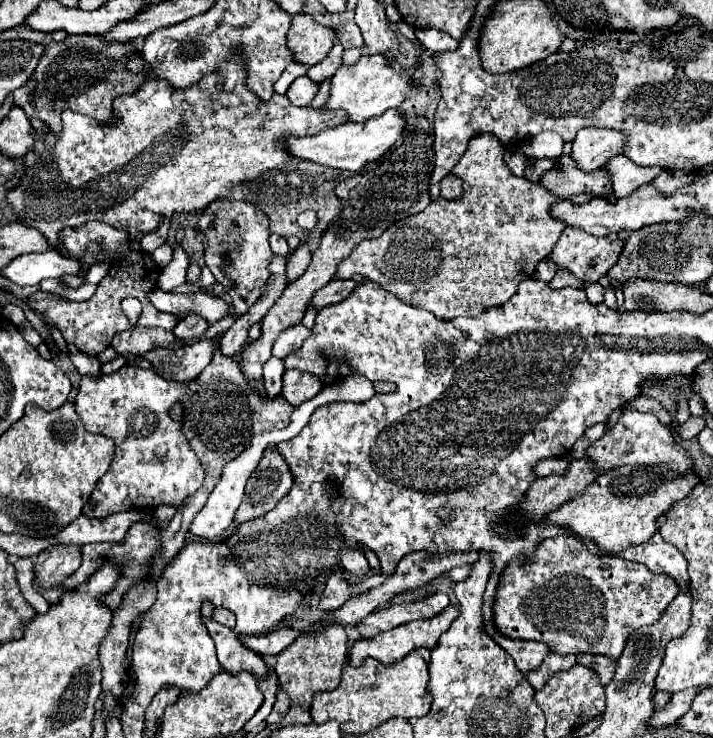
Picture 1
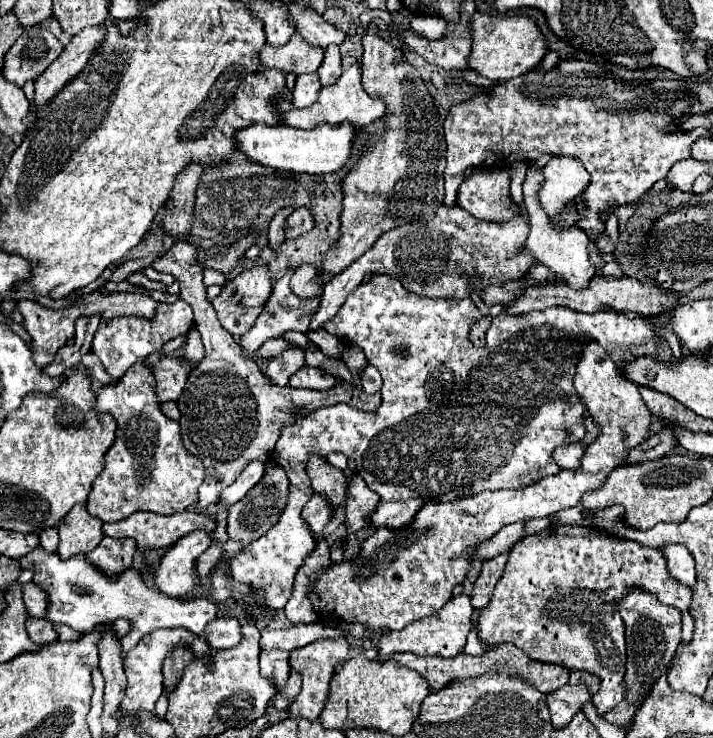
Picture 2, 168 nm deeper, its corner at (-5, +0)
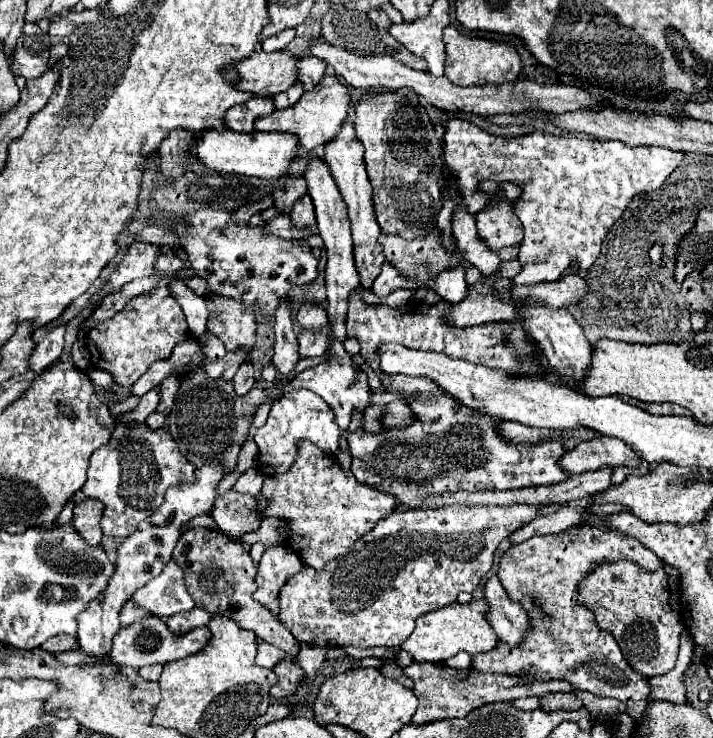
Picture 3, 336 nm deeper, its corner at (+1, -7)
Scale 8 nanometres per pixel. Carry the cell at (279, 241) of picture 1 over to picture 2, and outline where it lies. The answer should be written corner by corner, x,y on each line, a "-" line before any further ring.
298,207
288,219
286,219
286,239
292,241
304,233
308,233
314,227
314,215
306,207

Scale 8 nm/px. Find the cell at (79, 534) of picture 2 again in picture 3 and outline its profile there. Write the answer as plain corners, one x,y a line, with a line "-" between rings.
84,500
74,506
74,516
72,516
72,526
76,532
86,540
86,544
98,546
102,540
102,530
100,530
100,518
102,518
104,504
98,500

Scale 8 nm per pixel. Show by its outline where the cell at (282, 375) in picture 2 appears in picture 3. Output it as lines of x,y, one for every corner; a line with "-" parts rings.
284,304
276,310
276,324
274,324
276,340
274,340
274,356
272,364
282,376
288,376
294,372
300,354
296,352
296,334
292,330
292,318
290,318
290,304

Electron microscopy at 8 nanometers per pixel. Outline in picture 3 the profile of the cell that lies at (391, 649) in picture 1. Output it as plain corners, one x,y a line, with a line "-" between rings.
472,600
470,604
456,602
436,612
428,612
416,620
414,632
400,646
400,650
406,650
408,654
412,654
414,662
444,662
460,650
468,654
488,652
498,644
498,636
494,634
490,624
484,620
486,612
488,612
488,604
484,600

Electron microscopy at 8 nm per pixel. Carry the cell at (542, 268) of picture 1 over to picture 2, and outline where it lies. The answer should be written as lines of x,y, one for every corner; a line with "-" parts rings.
530,163
526,181
522,185
522,189
524,189
524,205
526,205
528,215
530,215
530,235
528,235
522,251
530,253
534,259
546,263
570,287
582,289
582,285
586,285
586,281
590,281
590,277
596,273
596,269
592,267
592,263
588,259
590,241
586,239
586,233
582,233
578,227
568,227
568,229
552,227
550,217
544,213
542,205
538,205
538,185
542,185
542,169
536,169
534,163

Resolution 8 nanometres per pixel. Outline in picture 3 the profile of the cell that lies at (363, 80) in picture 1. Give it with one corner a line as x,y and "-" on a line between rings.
326,74
320,80
320,84
314,90
304,92
304,96
292,108
276,110
270,116
256,118
254,128
262,130
262,132
294,132
294,134
298,134
302,148
312,150
316,146
326,146
336,136
336,132
340,132
344,120
348,118
350,106
352,106
350,88
344,82
340,82
338,76

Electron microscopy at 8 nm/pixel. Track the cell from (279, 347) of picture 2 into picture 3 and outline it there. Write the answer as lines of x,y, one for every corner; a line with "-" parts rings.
250,360
244,362
244,364
238,368
238,372
236,372
236,376
234,376
236,394
246,394
246,392
254,386
254,382
256,382
254,374
256,374
256,366
254,366

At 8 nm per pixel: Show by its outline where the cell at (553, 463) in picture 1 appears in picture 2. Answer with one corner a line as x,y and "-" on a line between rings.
570,443
554,449
554,461
560,469
580,469
580,459
584,455
584,445
580,443

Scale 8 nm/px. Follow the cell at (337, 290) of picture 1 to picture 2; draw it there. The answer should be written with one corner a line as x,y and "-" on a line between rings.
294,268
286,272
286,275
274,283
274,291
270,295
270,301
266,303
266,309
260,313
258,321
252,325
252,329
248,333
242,335
240,339
240,347
242,351
246,353
256,353
258,347
268,341
268,339
276,339
276,337
282,337
286,331
300,331
300,333
306,333
308,331
308,325
310,325
310,317
314,315
314,309
318,309
320,305
320,297
314,299
300,299
292,293
290,289
290,279
294,274

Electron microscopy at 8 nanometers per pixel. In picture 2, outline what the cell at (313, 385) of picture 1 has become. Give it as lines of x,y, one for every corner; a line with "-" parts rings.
304,365
302,369
298,369
292,375
290,387
296,387
296,389
332,389
338,381
340,381
338,377
334,377
322,369

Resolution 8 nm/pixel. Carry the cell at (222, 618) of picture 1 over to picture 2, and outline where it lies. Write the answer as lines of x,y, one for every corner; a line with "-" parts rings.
40,545
30,551
28,555
20,557
22,569
34,569
34,583
42,587
48,593
48,609
46,609
46,621
50,623
62,623
72,627
74,631
90,631
98,623
112,623
116,619
128,619
132,629
122,639
122,649
128,653
146,633
152,629
164,627
174,629
182,627
188,629
194,635
200,635
200,631
206,627
208,621
216,617
216,605
208,599
170,599
162,593
158,593
152,587
146,587
142,573
134,567
126,569
118,577
108,577
102,573
90,559
86,559
84,553
78,553
64,561
58,551
48,553

